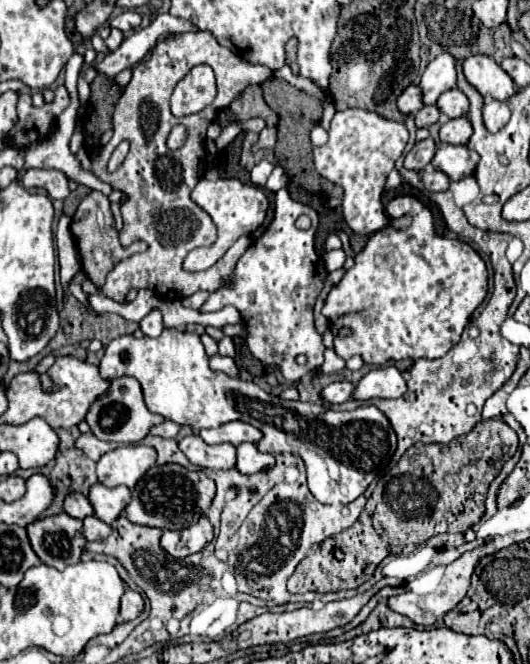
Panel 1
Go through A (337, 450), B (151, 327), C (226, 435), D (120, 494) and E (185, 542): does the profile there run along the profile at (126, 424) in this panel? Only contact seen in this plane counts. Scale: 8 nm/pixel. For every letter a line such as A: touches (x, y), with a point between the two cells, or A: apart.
A: touches (142, 393)
B: apart
C: apart
D: apart
E: apart

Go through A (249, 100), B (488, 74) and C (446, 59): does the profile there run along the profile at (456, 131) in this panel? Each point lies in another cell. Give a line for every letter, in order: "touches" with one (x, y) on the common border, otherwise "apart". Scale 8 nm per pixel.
A: apart
B: apart
C: apart

